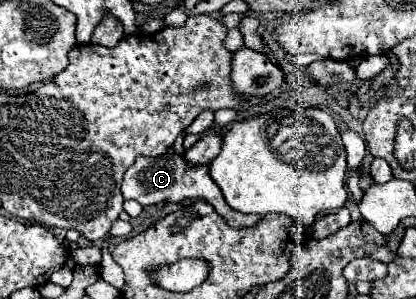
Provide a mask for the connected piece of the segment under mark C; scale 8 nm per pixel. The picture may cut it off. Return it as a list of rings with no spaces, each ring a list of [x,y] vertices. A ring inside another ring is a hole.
[[[169,150],[165,156],[159,156],[159,158],[137,158],[135,164],[125,172],[125,178],[123,178],[123,198],[125,200],[137,200],[141,206],[159,204],[159,202],[167,202],[167,200],[181,202],[185,198],[205,200],[233,228],[249,228],[249,226],[257,224],[263,218],[263,216],[257,216],[257,214],[249,216],[249,214],[233,212],[233,208],[229,208],[225,204],[225,200],[221,196],[221,190],[217,188],[217,184],[209,176],[209,168],[187,166],[185,158],[177,156],[173,150]]]

